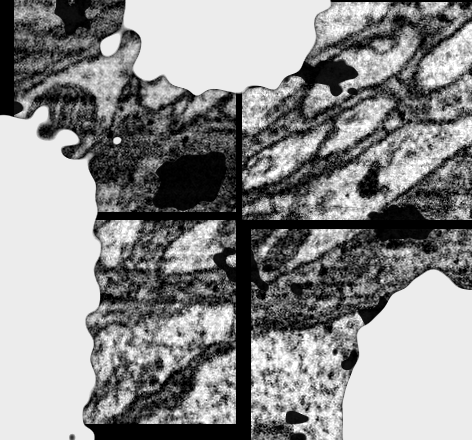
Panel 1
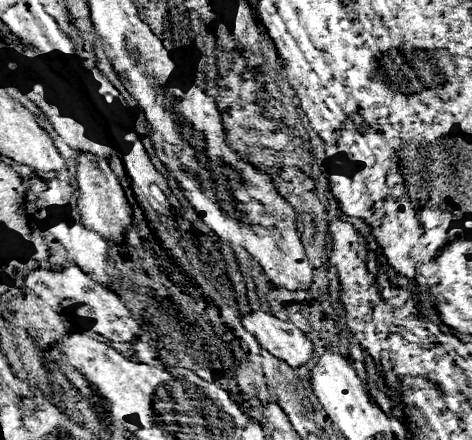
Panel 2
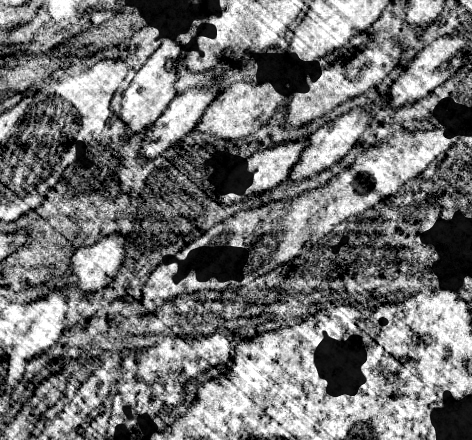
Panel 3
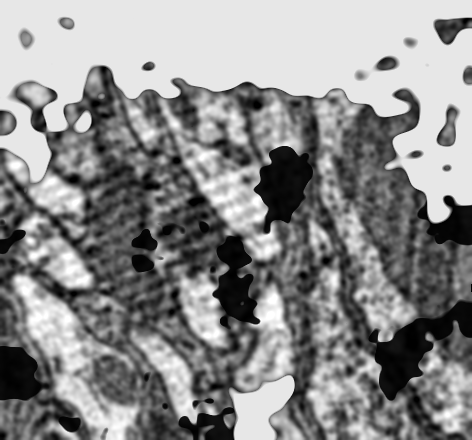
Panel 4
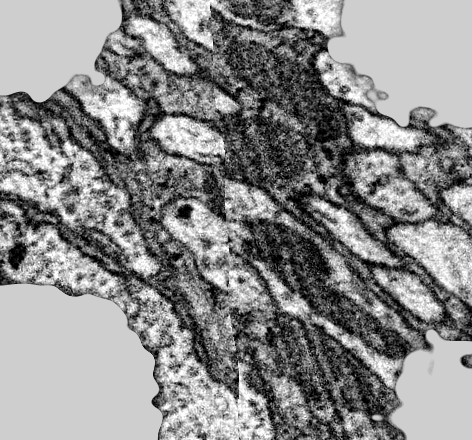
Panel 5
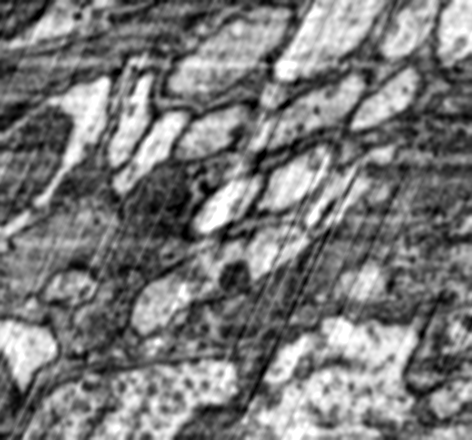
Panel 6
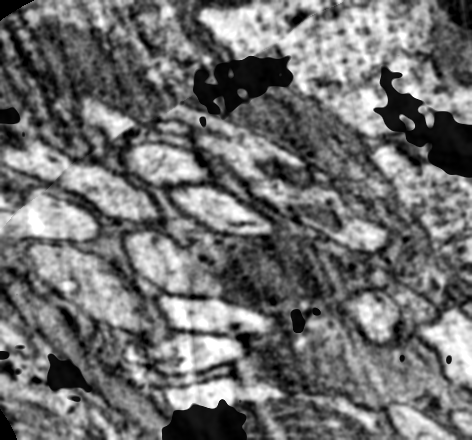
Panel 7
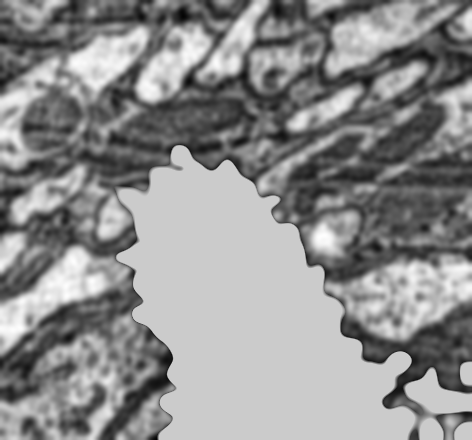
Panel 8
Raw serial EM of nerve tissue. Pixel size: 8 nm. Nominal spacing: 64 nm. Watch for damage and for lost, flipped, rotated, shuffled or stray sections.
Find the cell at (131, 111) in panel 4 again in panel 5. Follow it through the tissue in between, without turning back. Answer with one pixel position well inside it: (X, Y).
(347, 230)

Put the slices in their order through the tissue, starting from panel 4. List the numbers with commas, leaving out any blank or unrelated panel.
4, 8, 5, 2, 1, 3, 7, 6

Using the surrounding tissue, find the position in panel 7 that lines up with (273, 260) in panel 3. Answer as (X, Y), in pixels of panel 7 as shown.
(274, 153)

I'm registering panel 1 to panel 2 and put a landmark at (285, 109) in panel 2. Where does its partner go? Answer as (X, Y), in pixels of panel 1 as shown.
(361, 289)

